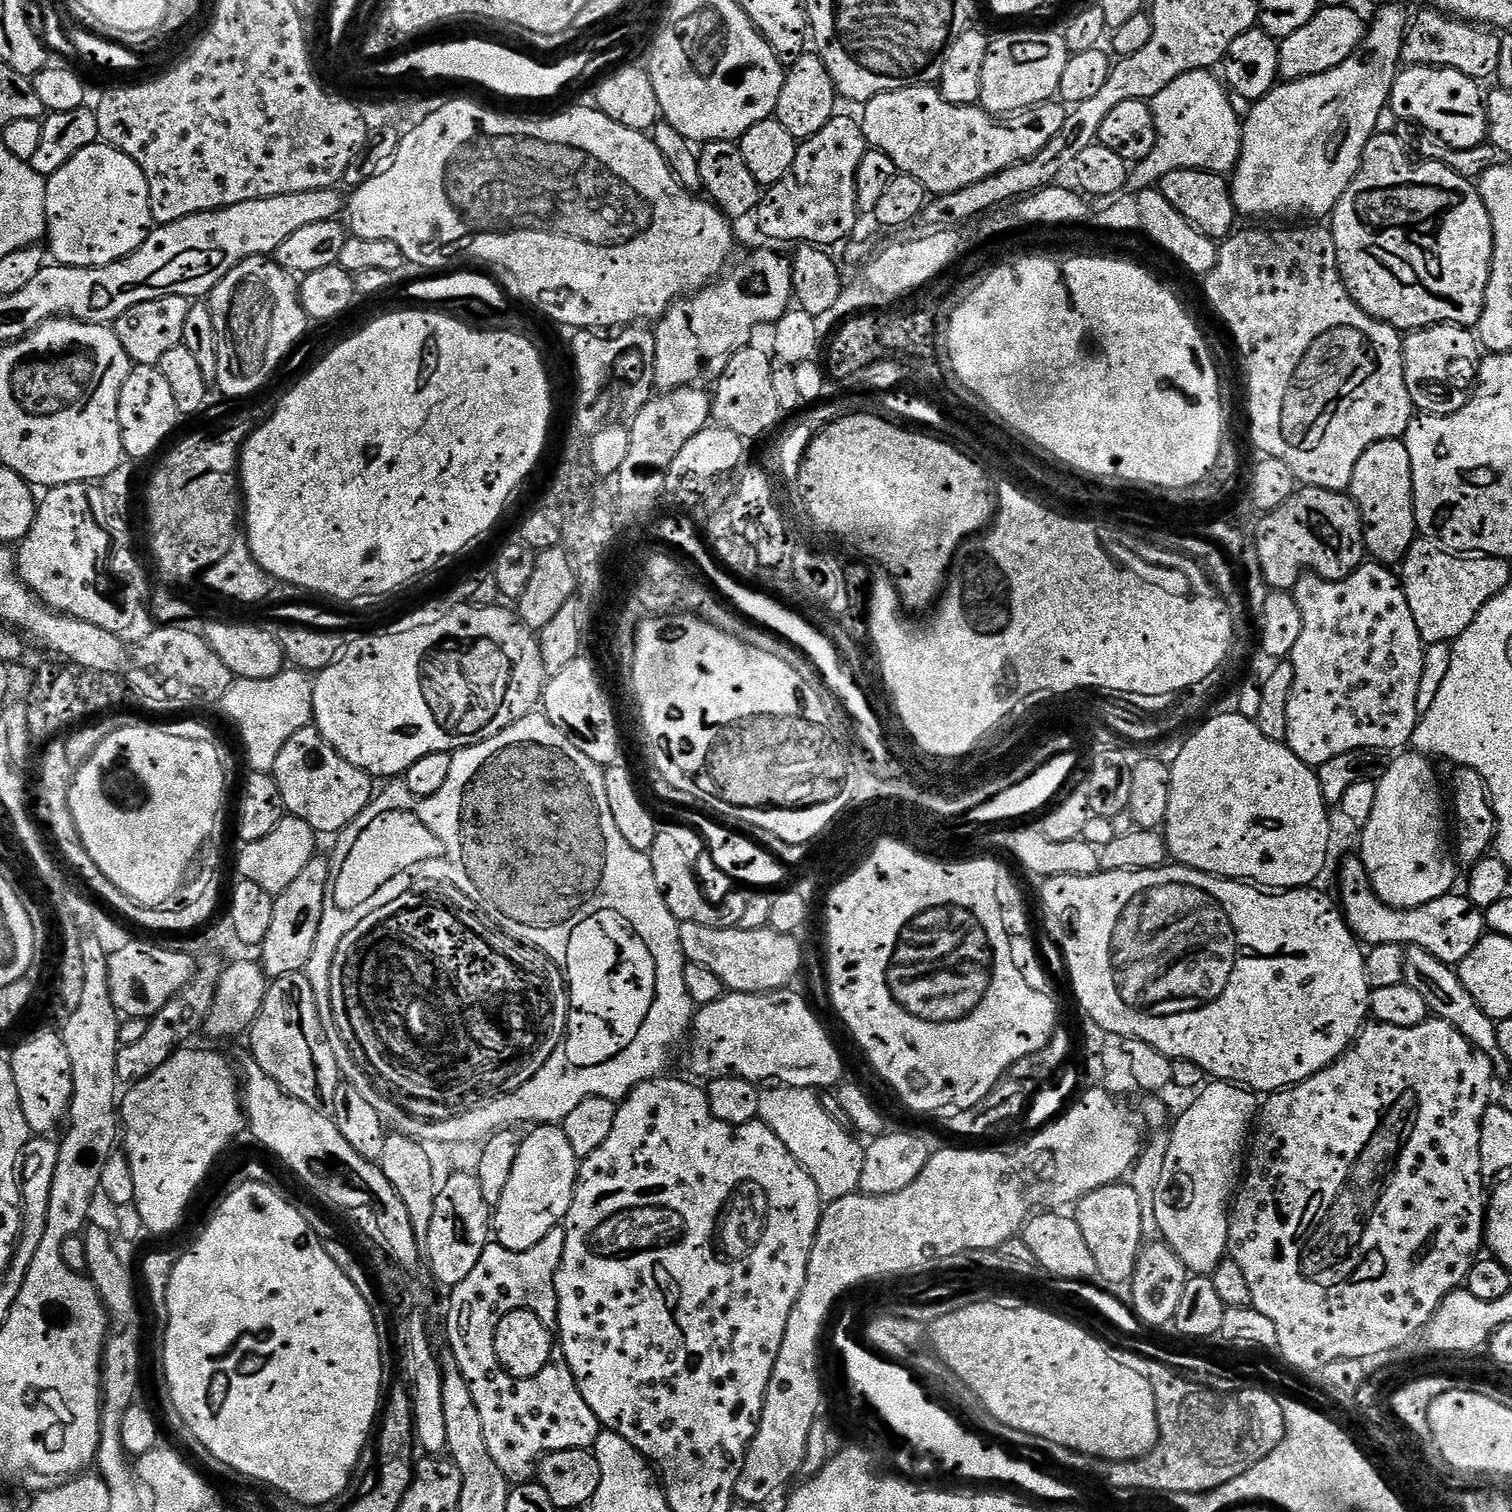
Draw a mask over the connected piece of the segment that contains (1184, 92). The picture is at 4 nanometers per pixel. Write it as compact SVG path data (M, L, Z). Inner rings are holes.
M1208 70L1182 74L1174 78L1174 82L1170 82L1170 86L1166 86L1166 90L1162 90L1162 94L1158 94L1150 102L1156 122L1154 150L1137 164L1131 165L1128 181L1124 187L1125 193L1135 194L1144 192L1147 188L1156 188L1158 181L1166 174L1174 174L1174 170L1202 170L1228 174L1235 169L1240 160L1244 126L1241 118L1234 114L1228 96L1229 89L1222 83L1219 75L1216 75L1217 77L1212 75L1216 74Z

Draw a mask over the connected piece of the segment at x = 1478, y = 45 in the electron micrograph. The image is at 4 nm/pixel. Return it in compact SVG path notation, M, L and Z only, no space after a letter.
M1425 7L1423 11L1417 16L1415 13L1404 34L1400 58L1405 65L1414 68L1453 68L1477 82L1491 81L1495 77L1502 51L1500 36L1495 31L1447 12L1438 12L1435 8Z

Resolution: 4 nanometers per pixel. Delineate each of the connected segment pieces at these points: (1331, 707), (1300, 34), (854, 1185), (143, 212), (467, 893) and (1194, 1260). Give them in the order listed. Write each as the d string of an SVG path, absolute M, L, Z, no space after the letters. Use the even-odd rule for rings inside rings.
M1365 562L1341 580L1323 580L1320 576L1305 574L1301 576L1294 589L1298 608L1302 610L1302 635L1298 637L1290 657L1290 662L1294 666L1294 686L1290 690L1290 706L1286 706L1286 743L1294 755L1302 758L1302 762L1306 762L1314 770L1321 764L1330 762L1330 758L1338 758L1338 754L1354 750L1379 750L1384 754L1392 754L1397 750L1407 749L1412 743L1412 735L1422 715L1418 710L1418 682L1422 682L1426 645L1418 634L1414 614L1410 614L1410 602L1406 602L1401 577L1397 573L1395 576L1392 572L1395 571L1391 567L1379 562Z
M1321 7L1302 26L1302 30L1294 30L1285 40L1279 41L1280 45L1280 74L1279 79L1287 82L1290 80L1301 80L1314 74L1322 74L1326 70L1334 70L1346 58L1350 58L1364 41L1366 31L1366 20L1359 16L1355 7L1325 8Z
M783 1086L769 1088L772 1088L769 1092L761 1091L758 1118L763 1124L770 1126L770 1130L774 1130L778 1138L782 1138L782 1146L786 1146L786 1150L790 1150L790 1154L798 1158L810 1178L814 1178L814 1186L818 1186L821 1201L829 1205L838 1198L853 1195L859 1189L862 1178L864 1148L859 1144L861 1141L839 1119L836 1121L824 1109L824 1104L816 1097L819 1095L815 1091Z
M103 142L86 146L62 170L47 177L47 182L46 248L57 265L101 268L113 264L138 250L152 233L154 221L146 174L122 150Z
M533 714L533 715L530 715L530 716L527 716L527 717L526 717L526 718L522 718L522 719L521 719L521 720L519 720L519 721L518 721L518 722L514 722L514 723L513 723L513 724L512 724L512 725L511 725L511 726L509 726L509 728L507 728L507 729L506 729L506 730L502 730L502 731L501 731L501 732L499 732L499 733L498 733L498 734L494 734L494 738L490 738L490 739L489 739L489 740L487 740L487 741L486 741L486 742L478 742L478 743L477 743L477 744L475 744L475 745L474 745L474 746L470 746L470 747L469 747L469 748L462 748L462 749L460 749L460 751L459 751L459 752L457 752L457 753L455 753L455 755L453 755L453 758L452 758L452 765L451 765L451 766L450 766L450 778L446 778L446 786L442 786L442 790L438 790L438 794L434 794L434 795L433 795L433 796L415 796L415 795L414 795L414 794L410 794L410 790L409 790L409 789L408 789L408 788L407 788L407 787L406 787L406 786L405 786L405 784L403 784L403 783L402 783L402 782L388 782L388 783L385 783L385 784L388 784L388 785L386 785L386 786L385 786L385 788L384 788L384 789L382 789L382 790L381 790L381 792L380 792L380 789L379 789L379 791L377 791L377 792L376 792L376 793L375 793L375 795L373 795L373 797L372 797L372 800L371 800L371 801L370 801L370 802L369 802L369 803L368 803L368 805L367 805L367 806L366 806L366 810L362 810L362 814L358 814L358 818L354 818L354 822L350 822L350 826L346 826L346 827L345 827L345 828L344 828L344 830L343 830L343 832L341 832L341 833L339 833L339 835L337 835L337 836L336 836L336 837L335 837L335 840L336 840L336 849L334 849L334 850L333 850L333 852L332 852L332 856L331 856L331 855L330 855L330 860L331 860L331 863L332 863L332 864L333 864L333 865L335 865L335 866L333 866L333 867L332 867L332 869L331 869L331 870L330 870L330 887L329 887L329 889L328 889L328 893L327 893L327 894L326 894L326 902L325 902L325 903L324 903L324 909L323 909L323 910L322 910L322 926L318 926L318 938L314 938L314 951L313 951L313 952L312 952L312 953L311 953L311 954L310 954L310 962L309 962L309 963L308 963L308 965L306 965L306 966L305 966L305 968L304 968L304 970L303 970L303 973L304 973L304 976L305 976L305 978L306 978L306 979L307 979L307 980L308 980L308 981L309 981L309 982L310 982L310 987L311 987L311 989L312 989L312 990L314 990L314 1002L316 1002L316 1003L317 1003L317 1004L318 1004L318 1018L319 1018L319 1019L320 1019L320 1021L321 1021L321 1022L322 1022L322 1026L323 1026L323 1027L324 1027L324 1033L325 1033L325 1034L326 1034L326 1038L327 1038L327 1039L328 1039L328 1040L331 1040L331 1041L335 1041L335 1040L336 1040L336 1039L337 1039L337 1034L336 1034L336 1028L335 1028L335 1022L334 1022L334 1014L333 1014L333 1013L332 1013L332 971L333 971L333 970L334 970L334 957L338 957L338 954L340 954L340 952L339 952L339 950L340 950L340 948L342 948L342 944L344 944L344 940L346 940L346 938L348 938L348 952L354 952L354 950L356 950L356 948L358 948L358 946L364 946L364 948L366 948L366 946L374 946L374 940L372 940L372 936L374 936L374 935L376 935L376 932L380 932L380 928L388 928L388 924L392 924L392 920L404 920L404 916L408 916L408 911L411 911L411 910L415 910L415 911L419 911L419 910L421 910L421 907L422 907L422 906L423 906L423 905L424 905L424 904L425 904L425 902L426 902L426 901L427 901L427 900L428 900L428 899L429 899L429 898L430 898L430 892L427 892L427 890L428 890L428 888L429 888L429 886L430 886L430 882L429 882L429 880L449 880L449 882L450 882L450 883L452 883L452 884L453 884L453 886L454 886L454 887L456 887L456 888L457 888L457 890L458 890L458 891L460 891L460 892L461 892L461 897L464 897L464 898L465 898L465 899L466 899L466 900L469 900L469 899L470 899L470 898L471 898L471 897L472 897L472 896L476 896L476 900L480 900L480 902L479 902L479 905L480 905L480 906L482 906L482 907L483 907L483 909L488 909L488 912L489 912L489 913L491 913L491 914L492 914L492 916L494 916L494 917L495 917L495 918L496 918L496 920L498 920L498 921L499 921L499 922L501 922L501 923L502 923L502 924L504 924L504 927L505 927L505 928L508 928L508 930L509 930L509 931L511 931L511 932L516 932L516 935L519 935L519 936L525 936L525 937L526 937L526 938L527 938L527 939L529 939L529 940L535 940L535 941L536 941L536 942L537 942L537 947L536 947L536 948L537 948L537 949L538 949L538 951L539 951L539 952L545 952L545 953L546 953L546 955L548 955L548 956L549 956L549 958L550 958L550 959L552 959L552 957L553 957L553 956L556 956L556 958L555 958L555 960L553 960L553 962L554 962L554 963L556 963L556 961L558 961L558 960L568 960L568 972L567 972L567 974L566 974L566 983L567 983L567 985L568 985L568 1031L567 1031L567 1033L566 1033L566 1035L565 1035L565 1037L564 1037L564 1042L563 1042L563 1045L562 1045L562 1046L561 1046L561 1047L558 1047L558 1048L556 1048L556 1049L555 1049L555 1050L554 1050L554 1054L550 1054L550 1058L549 1058L549 1059L548 1059L548 1061L547 1061L547 1062L546 1062L546 1066L542 1066L542 1070L538 1070L538 1074L534 1074L534 1078L530 1078L530 1082L526 1082L526 1083L525 1083L525 1084L523 1084L523 1085L522 1085L522 1086L518 1086L518 1090L514 1090L514 1091L513 1091L513 1092L503 1092L503 1093L502 1093L502 1095L500 1095L500 1096L493 1096L493 1097L491 1097L491 1098L488 1098L488 1099L485 1099L485 1100L484 1100L484 1101L483 1101L483 1102L480 1102L480 1103L477 1103L477 1104L480 1104L480 1105L478 1105L478 1106L477 1106L477 1108L468 1108L468 1109L466 1109L466 1110L465 1110L465 1112L460 1112L460 1113L458 1113L458 1114L457 1114L457 1116L448 1116L448 1117L446 1117L446 1118L445 1118L445 1120L432 1120L432 1121L428 1121L428 1120L412 1120L412 1116L411 1116L411 1111L408 1111L408 1110L406 1110L406 1111L404 1111L404 1112L384 1112L384 1127L385 1127L385 1129L387 1129L387 1131L388 1131L388 1132L389 1132L389 1133L391 1133L391 1135L394 1135L394 1136L408 1136L408 1137L410 1137L410 1138L411 1138L411 1139L412 1139L412 1140L419 1140L419 1141L420 1141L420 1143L421 1143L421 1144L423 1144L423 1145L425 1145L425 1146L433 1146L433 1145L432 1145L432 1144L476 1144L476 1145L475 1145L475 1146L480 1146L480 1145L483 1145L483 1143L484 1143L484 1141L485 1141L485 1140L487 1140L487 1139L488 1139L488 1137L490 1137L490 1136L492 1136L492 1135L493 1135L493 1134L494 1134L494 1133L496 1133L496 1132L499 1132L499 1131L501 1131L501 1130L508 1130L508 1129L511 1129L511 1128L512 1128L512 1127L513 1127L513 1126L520 1126L520 1125L516 1125L516 1124L528 1124L528 1125L527 1125L527 1126L539 1126L539 1125L542 1125L542 1124L554 1124L554 1125L559 1125L559 1124L560 1124L560 1123L561 1123L561 1122L563 1122L563 1120L564 1120L564 1119L565 1119L565 1118L566 1118L566 1114L571 1114L571 1113L572 1113L572 1111L573 1111L573 1110L574 1110L574 1106L578 1106L578 1102L586 1102L586 1098L594 1098L594 1097L595 1097L595 1096L597 1096L597 1097L598 1097L598 1098L610 1098L610 1099L611 1099L611 1100L615 1100L615 1101L617 1101L617 1102L619 1102L619 1101L621 1101L621 1100L623 1100L623 1099L624 1099L624 1097L625 1097L625 1096L629 1096L629 1095L630 1095L630 1093L632 1093L632 1092L633 1092L633 1090L635 1090L635 1088L636 1088L636 1087L637 1087L637 1086L638 1086L638 1085L639 1085L639 1084L641 1084L641 1083L642 1083L642 1082L646 1082L646 1081L647 1081L647 1080L654 1080L654 1079L657 1079L657 1077L659 1077L659 1076L660 1076L660 1075L661 1075L661 1073L663 1073L663 1072L660 1072L660 1071L662 1071L662 1070L663 1070L663 1068L664 1068L664 1067L666 1067L666 1066L667 1066L667 1064L668 1064L668 1048L672 1048L672 1047L674 1047L674 1046L675 1046L675 1044L676 1044L676 1043L678 1043L678 1042L679 1042L679 1040L680 1040L680 1039L681 1039L681 1040L680 1040L680 1043L681 1043L681 1041L683 1041L683 1040L684 1040L684 1039L685 1039L685 1036L686 1036L686 1033L687 1033L687 1032L688 1032L688 1031L689 1031L689 1029L691 1029L691 1026L692 1026L692 1021L693 1021L693 1019L694 1019L694 1005L693 1005L693 1003L692 1003L692 999L691 999L691 998L690 998L690 994L689 994L689 993L688 993L688 991L687 991L687 990L686 990L686 974L685 974L685 973L684 973L684 965L685 965L685 963L686 963L686 961L685 961L685 959L684 959L684 951L683 951L683 950L682 950L682 942L681 942L681 941L680 941L680 925L681 925L681 923L680 923L680 921L678 921L678 920L676 920L676 919L675 919L675 918L674 918L674 914L670 914L670 906L666 906L666 902L665 902L665 901L664 901L664 899L663 899L663 898L662 898L662 890L658 890L658 882L654 882L654 870L653 870L653 869L652 869L652 858L651 858L651 855L649 855L649 853L647 853L647 852L639 852L639 851L638 851L638 850L634 850L634 846L630 846L630 842L626 842L626 838L622 838L622 833L620 833L620 831L619 831L619 830L618 830L618 825L616 825L616 824L615 824L615 823L614 823L614 814L610 814L610 801L609 801L609 800L607 800L607 798L606 798L606 782L605 782L605 781L604 781L604 768L603 768L603 767L601 767L601 765L599 765L599 764L596 764L596 763L594 763L594 762L593 762L593 760L591 760L591 759L590 759L590 758L586 758L586 754L582 754L582 750L578 750L578 746L574 746L574 742L570 742L570 738L566 738L566 734L562 734L562 730L558 730L558 726L554 726L554 725L553 725L553 724L552 724L552 723L551 723L551 722L550 722L550 721L548 721L548 718L547 718L547 716L545 716L545 715L543 715L543 714ZM404 876L412 876L412 878L410 878L410 884L408 884L408 886L406 886L406 888L404 888Z
M1212 1082L1196 1098L1181 1114L1176 1126L1171 1127L1170 1150L1167 1151L1166 1162L1163 1163L1154 1207L1163 1243L1172 1247L1174 1254L1178 1254L1189 1273L1207 1276L1215 1272L1228 1256L1230 1205L1242 1180L1242 1169L1246 1164L1246 1145L1250 1140L1250 1129L1258 1116L1258 1096L1239 1084Z

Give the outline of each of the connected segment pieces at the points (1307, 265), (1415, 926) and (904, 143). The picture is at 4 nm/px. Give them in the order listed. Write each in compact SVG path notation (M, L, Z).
M1327 227L1324 228L1280 228L1277 232L1267 232L1264 228L1248 228L1245 232L1241 230L1233 231L1227 240L1219 245L1216 253L1216 265L1214 270L1210 270L1208 275L1203 277L1204 292L1208 295L1208 300L1212 303L1212 308L1218 315L1224 319L1226 327L1232 331L1232 336L1236 339L1236 344L1240 347L1240 352L1244 355L1244 368L1248 371L1248 420L1252 423L1252 440L1256 443L1256 448L1265 457L1273 456L1282 462L1286 462L1286 466L1290 466L1290 470L1294 470L1297 481L1301 485L1309 488L1321 488L1322 490L1330 490L1331 492L1347 493L1352 487L1352 479L1354 478L1354 466L1358 466L1358 458L1362 458L1362 454L1366 454L1366 450L1370 450L1370 446L1374 446L1374 442L1382 442L1383 440L1399 440L1404 435L1404 431L1408 428L1408 424L1412 421L1414 409L1412 407L1412 399L1410 398L1410 390L1406 390L1406 374L1404 373L1404 342L1402 333L1399 328L1384 324L1380 320L1375 320L1370 314L1366 314L1358 306L1356 299L1349 294L1346 286L1340 277L1340 267L1338 266L1338 258L1336 257L1336 247L1334 246L1334 238L1331 231Z
M1359 858L1348 860L1340 868L1340 896L1344 919L1349 928L1356 935L1356 939L1368 946L1377 944L1403 944L1413 948L1421 948L1434 958L1438 958L1443 964L1458 966L1478 946L1478 942L1486 935L1485 909L1474 906L1474 902L1468 900L1467 895L1449 894L1442 898L1434 898L1434 902L1426 902L1421 908L1391 908L1382 902L1382 898L1372 887L1372 880L1368 877L1368 871L1364 861Z
M917 86L878 94L863 105L862 112L862 127L869 149L886 154L886 158L894 162L897 173L918 178L928 193L939 198L954 194L956 190L966 190L966 186L974 186L974 182L982 182L1008 166L1034 158L1038 150L1042 150L1042 146L1046 146L1046 142L1050 142L1050 138L1062 130L1069 109L1063 103L1049 102L1007 118L997 118L979 106L946 102L946 98L935 87Z

